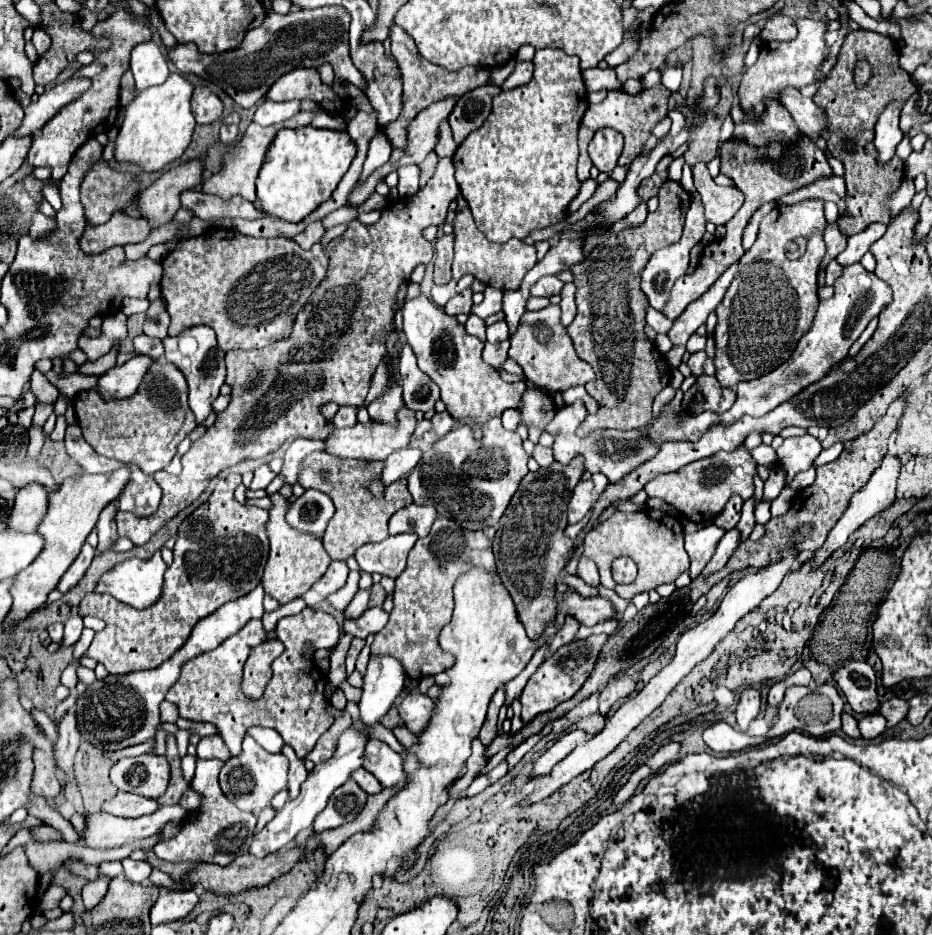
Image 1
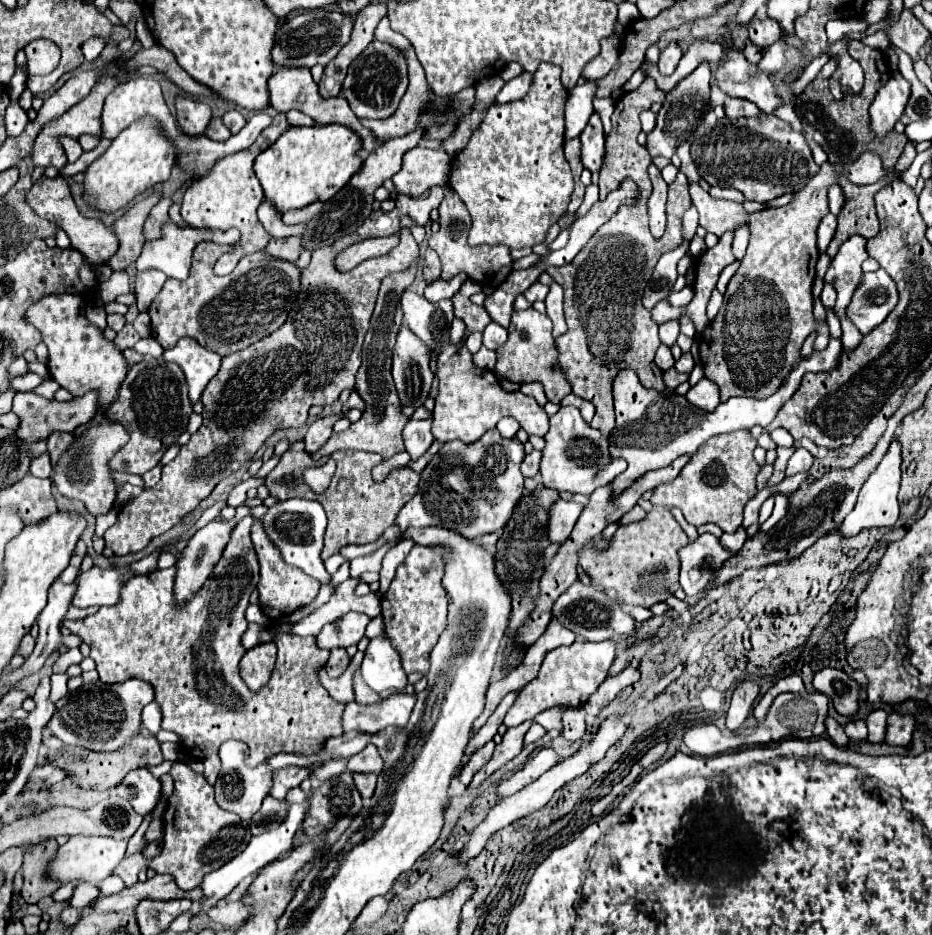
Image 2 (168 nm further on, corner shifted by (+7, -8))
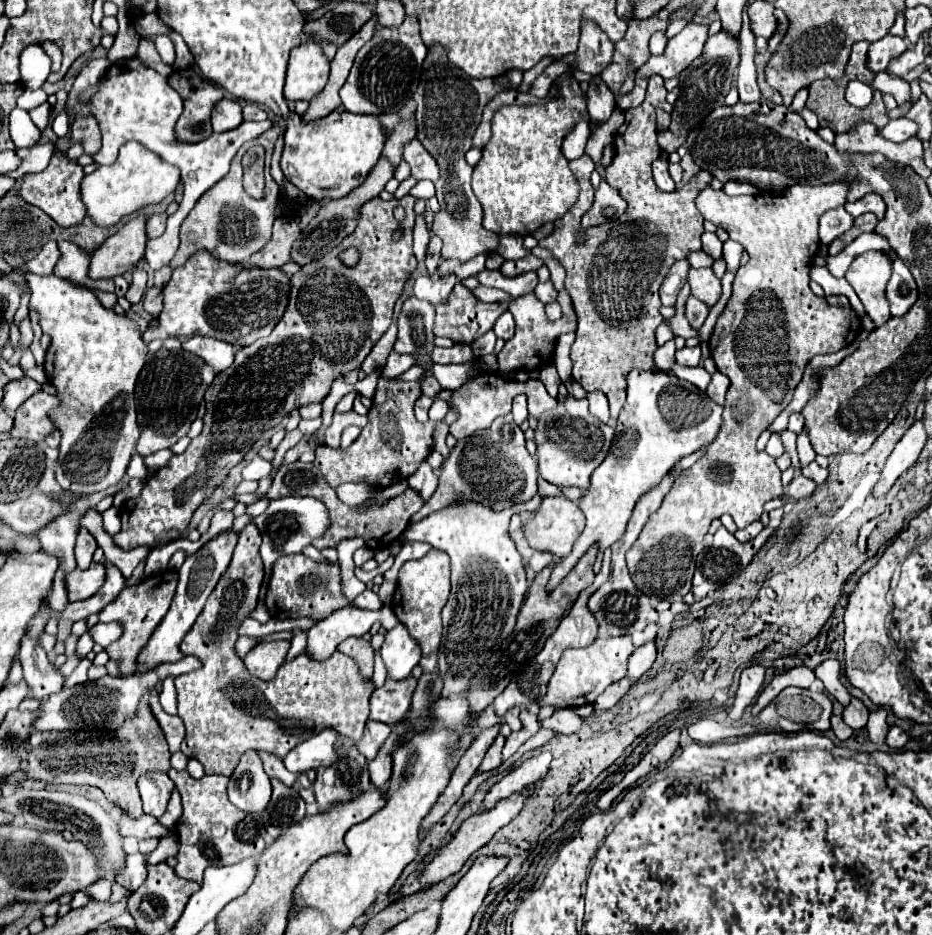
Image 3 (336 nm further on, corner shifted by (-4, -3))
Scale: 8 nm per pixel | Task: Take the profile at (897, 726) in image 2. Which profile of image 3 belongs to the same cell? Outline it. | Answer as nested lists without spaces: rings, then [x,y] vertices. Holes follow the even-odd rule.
[[[894,725],[894,727],[890,727],[890,731],[888,731],[886,743],[888,743],[890,747],[894,747],[894,749],[902,749],[902,747],[908,743],[908,739],[910,739],[910,735],[908,735],[906,731],[902,731],[898,725]]]

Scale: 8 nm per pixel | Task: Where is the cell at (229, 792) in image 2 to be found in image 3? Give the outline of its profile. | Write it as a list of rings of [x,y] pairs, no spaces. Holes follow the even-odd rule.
[[[250,749],[240,755],[240,761],[230,775],[228,799],[246,813],[262,813],[270,801],[272,785],[262,767],[260,755]]]

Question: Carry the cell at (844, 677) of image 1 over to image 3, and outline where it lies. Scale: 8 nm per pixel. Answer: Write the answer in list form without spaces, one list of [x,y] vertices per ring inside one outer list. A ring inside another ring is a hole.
[[[828,659],[828,661],[824,661],[824,663],[820,663],[816,669],[814,669],[814,673],[816,673],[816,677],[824,683],[824,687],[826,687],[826,691],[832,695],[832,697],[836,697],[842,705],[848,705],[850,703],[850,699],[852,699],[852,695],[850,695],[850,691],[848,691],[848,687],[842,683],[842,667],[840,667],[840,663],[836,661],[836,659]]]

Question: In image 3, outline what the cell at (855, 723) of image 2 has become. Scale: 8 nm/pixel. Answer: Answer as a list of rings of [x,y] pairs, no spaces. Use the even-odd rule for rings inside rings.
[[[852,697],[852,703],[844,709],[842,719],[844,719],[846,725],[850,725],[854,731],[860,731],[862,727],[866,727],[868,715],[870,715],[870,711],[864,707],[864,703],[860,703],[858,699]]]

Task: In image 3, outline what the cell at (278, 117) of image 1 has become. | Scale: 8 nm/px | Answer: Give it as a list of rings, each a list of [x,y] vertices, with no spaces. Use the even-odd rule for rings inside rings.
[[[126,59],[126,61],[114,63],[108,69],[108,73],[104,75],[104,79],[100,81],[98,91],[92,95],[90,101],[92,101],[94,117],[98,119],[100,131],[102,131],[102,149],[94,155],[94,161],[98,165],[112,165],[118,157],[118,149],[126,141],[138,141],[144,147],[150,147],[152,151],[162,155],[162,159],[166,159],[168,163],[180,167],[182,183],[184,183],[184,199],[180,203],[180,209],[168,217],[164,235],[158,239],[150,239],[146,245],[146,263],[154,271],[160,271],[162,267],[166,267],[172,261],[172,257],[180,245],[180,239],[178,239],[180,225],[182,225],[184,217],[188,215],[188,211],[196,205],[198,197],[228,173],[230,161],[234,159],[234,155],[246,141],[256,139],[258,135],[262,135],[264,131],[268,131],[274,125],[270,119],[260,121],[260,123],[244,121],[240,127],[226,131],[226,133],[212,133],[204,141],[180,143],[180,139],[176,137],[176,131],[174,131],[176,121],[182,113],[180,95],[168,85],[166,77],[162,77],[154,69],[146,67],[138,59]]]

